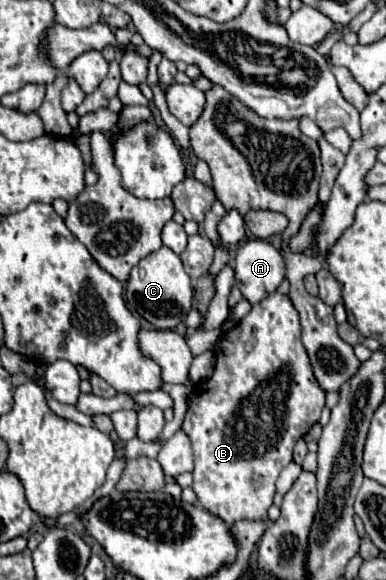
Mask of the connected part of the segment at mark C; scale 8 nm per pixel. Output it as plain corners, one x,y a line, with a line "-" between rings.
161,247
159,251
153,251
151,255
143,257
131,269
125,297
129,309
139,313
157,329
177,329
193,307
193,283
185,273
179,255
175,255
169,247

